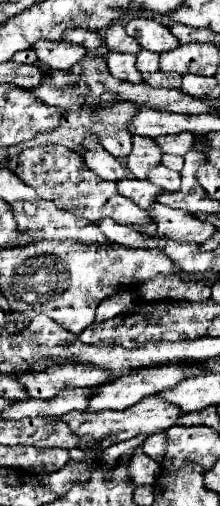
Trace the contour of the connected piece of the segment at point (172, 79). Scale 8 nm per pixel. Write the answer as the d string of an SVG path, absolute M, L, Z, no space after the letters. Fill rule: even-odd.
M154 72L154 74L142 74L142 78L148 86L156 86L156 88L180 88L182 86L182 76L180 74Z

